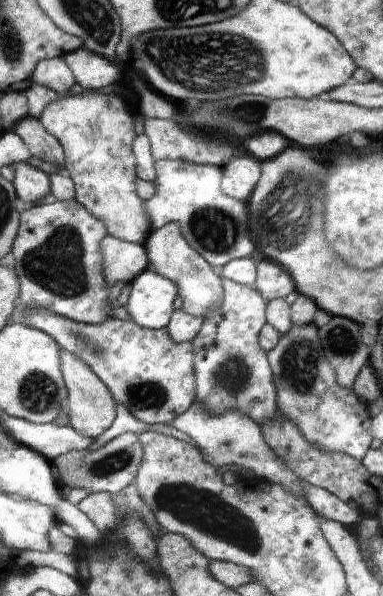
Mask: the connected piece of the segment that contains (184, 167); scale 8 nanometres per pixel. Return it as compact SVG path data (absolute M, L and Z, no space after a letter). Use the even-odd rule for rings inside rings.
M155 160L154 169L156 170L154 181L156 192L150 200L146 200L146 211L149 215L151 231L176 222L180 225L182 235L186 238L186 241L217 272L233 259L257 257L257 247L254 247L254 243L250 241L250 233L248 233L247 204L236 198L231 198L221 189L221 181L224 178L222 168L182 160Z

